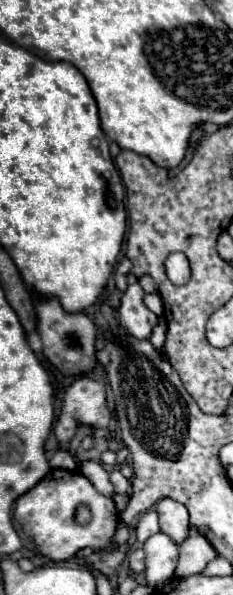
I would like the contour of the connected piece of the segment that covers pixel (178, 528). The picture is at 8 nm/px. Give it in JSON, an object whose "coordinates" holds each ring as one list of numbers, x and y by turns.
{"coordinates":[[166,497,156,505,156,511,160,517,160,529,176,543,182,543,190,531,190,513,186,505,180,505,178,501]]}

